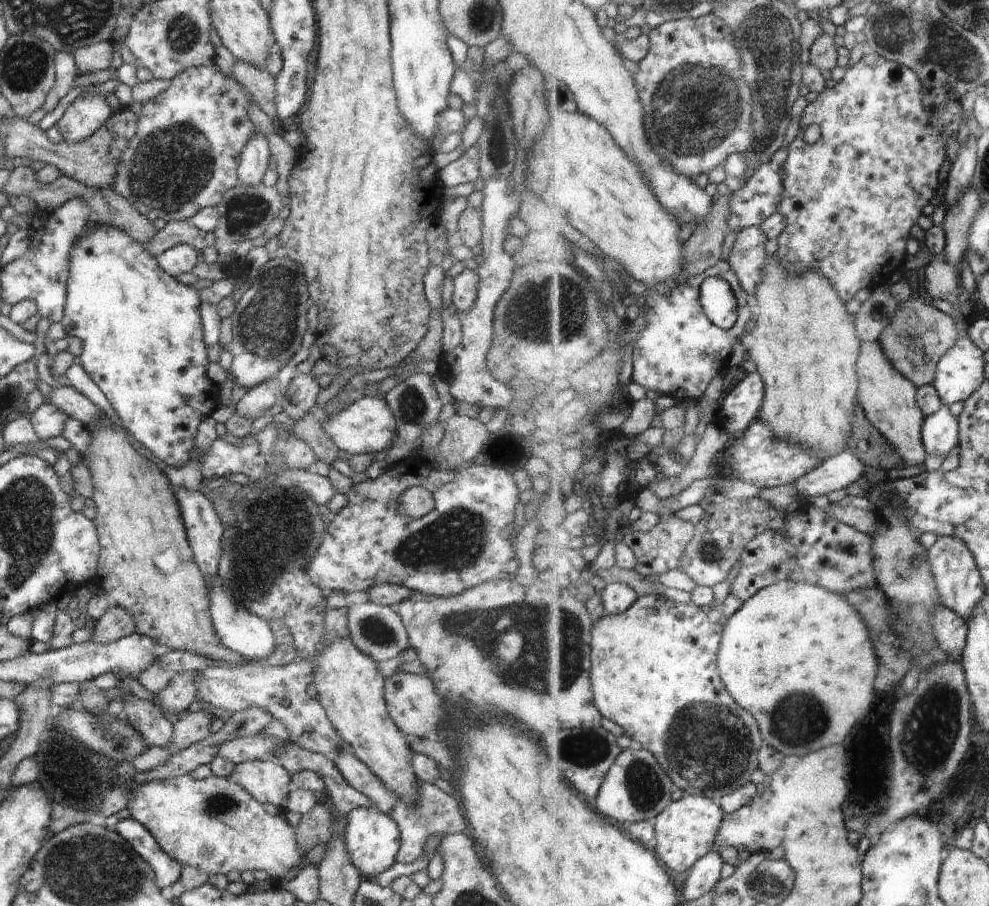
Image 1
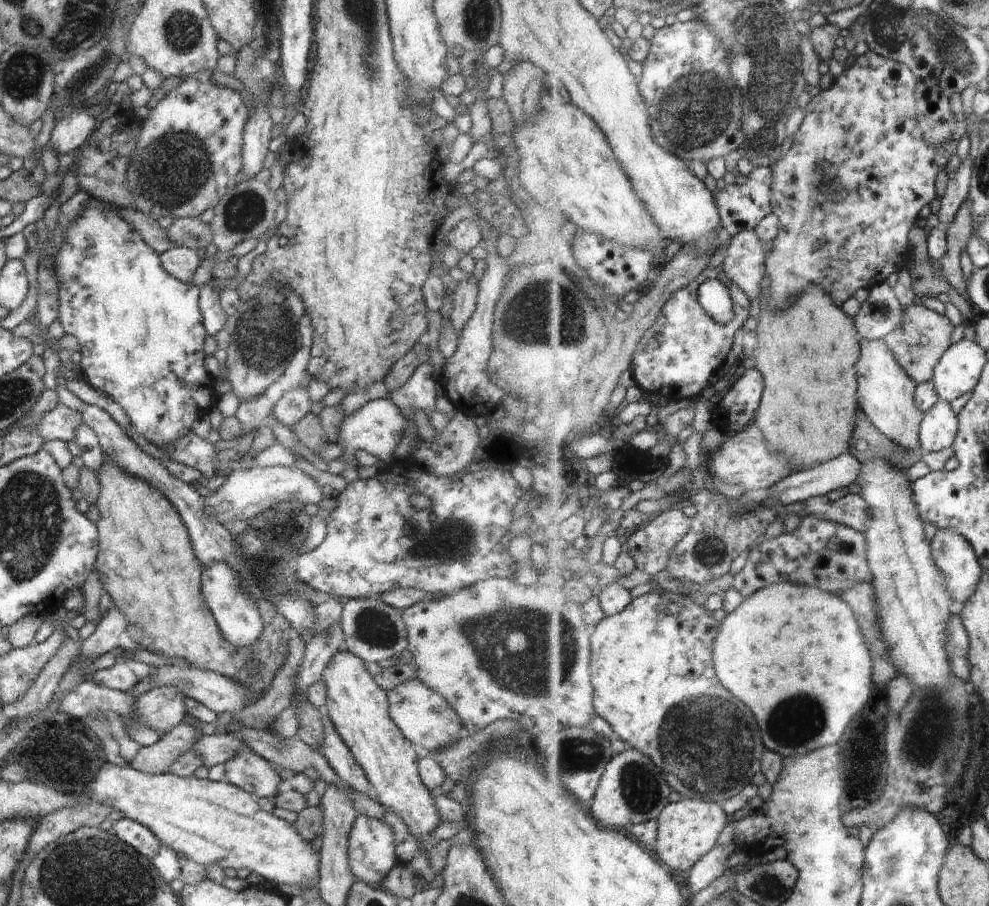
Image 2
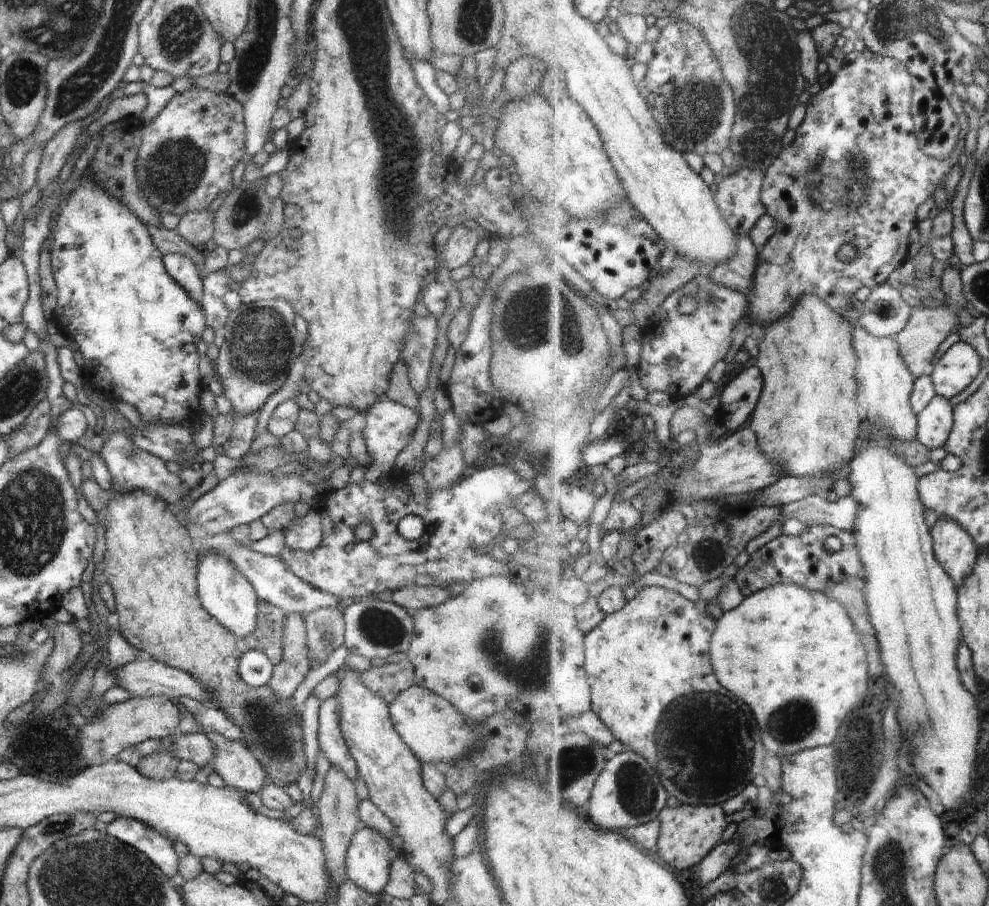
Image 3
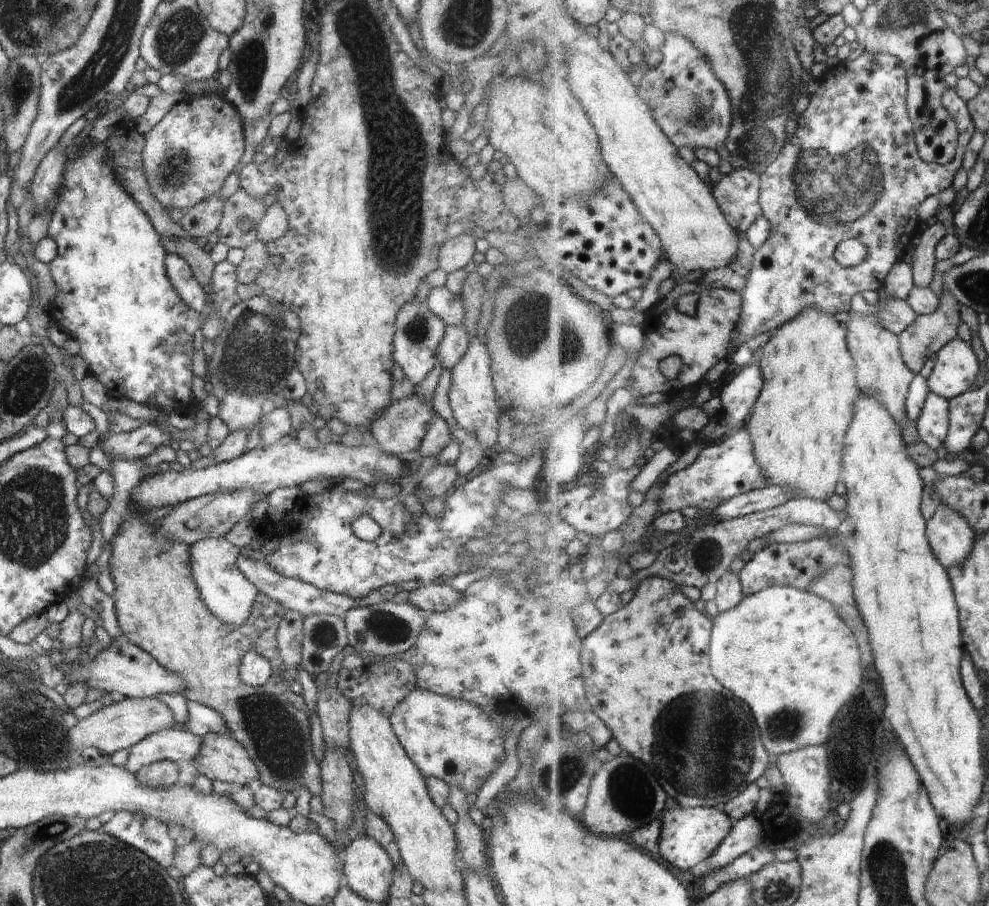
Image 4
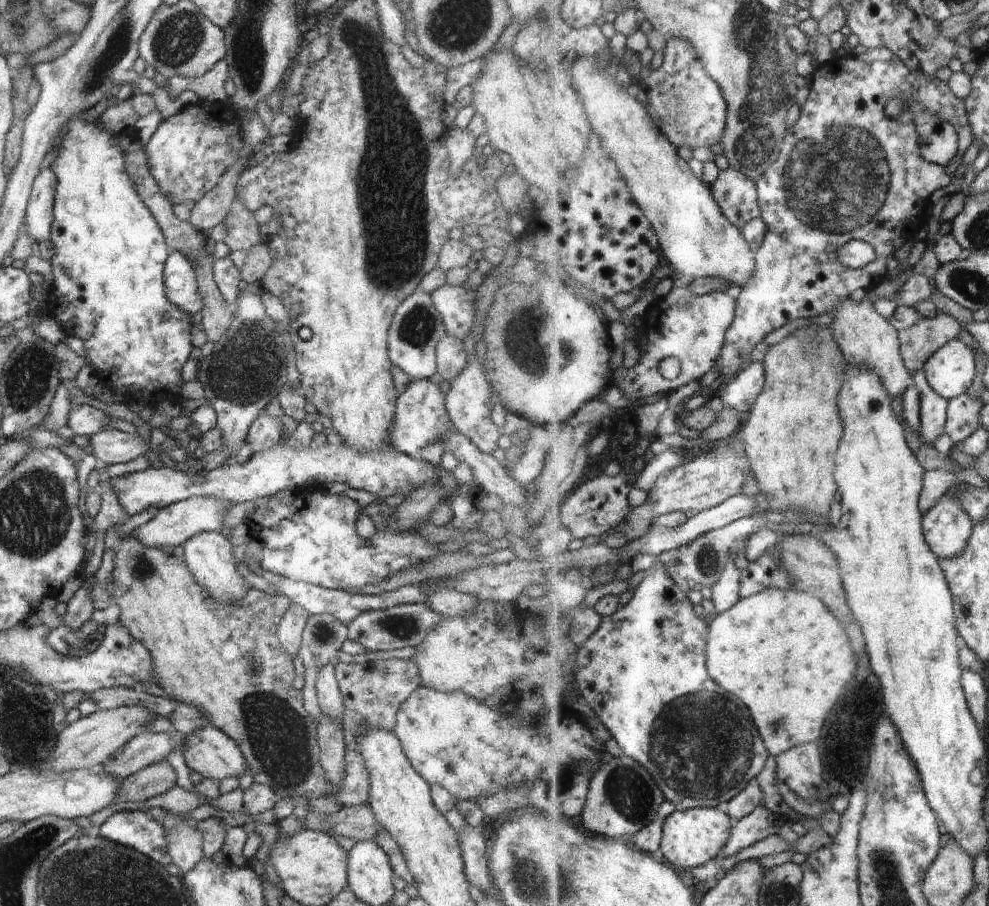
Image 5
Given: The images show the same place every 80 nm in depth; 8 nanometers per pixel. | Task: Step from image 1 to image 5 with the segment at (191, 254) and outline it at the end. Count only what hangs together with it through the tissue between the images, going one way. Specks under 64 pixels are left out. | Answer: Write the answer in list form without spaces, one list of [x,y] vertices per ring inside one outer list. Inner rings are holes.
[[[181,252],[169,253],[164,265],[163,277],[166,298],[176,308],[189,315],[203,309],[204,303],[199,293],[193,266]]]

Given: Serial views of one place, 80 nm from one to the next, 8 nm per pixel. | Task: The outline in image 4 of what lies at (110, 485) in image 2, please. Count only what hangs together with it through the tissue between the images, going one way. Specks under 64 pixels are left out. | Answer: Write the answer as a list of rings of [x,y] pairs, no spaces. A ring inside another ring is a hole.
[[[129,510],[129,518],[120,527],[112,543],[109,559],[115,584],[112,598],[121,634],[137,644],[137,648],[151,654],[169,673],[179,675],[185,686],[179,693],[184,699],[207,706],[222,717],[231,737],[246,749],[250,760],[253,760],[257,770],[257,784],[268,785],[283,794],[298,793],[301,788],[308,788],[312,796],[321,796],[321,770],[311,749],[313,742],[307,706],[303,696],[288,696],[293,692],[285,677],[285,664],[277,645],[277,630],[287,610],[279,602],[259,592],[250,616],[241,627],[221,621],[212,614],[200,596],[190,568],[189,545],[158,537],[155,534],[156,522],[146,523],[143,519],[146,513],[148,511],[134,515]],[[250,651],[261,654],[272,667],[271,677],[259,687],[250,686],[240,678],[242,657]]]

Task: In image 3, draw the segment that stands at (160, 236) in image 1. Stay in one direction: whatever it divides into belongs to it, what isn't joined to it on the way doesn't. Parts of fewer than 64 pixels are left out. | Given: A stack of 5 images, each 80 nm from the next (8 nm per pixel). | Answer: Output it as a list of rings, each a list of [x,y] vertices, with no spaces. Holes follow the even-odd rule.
[[[208,209],[187,212],[181,216],[179,225],[175,228],[177,233],[186,240],[187,243],[196,248],[203,248],[204,244],[213,238],[215,231],[216,212]]]

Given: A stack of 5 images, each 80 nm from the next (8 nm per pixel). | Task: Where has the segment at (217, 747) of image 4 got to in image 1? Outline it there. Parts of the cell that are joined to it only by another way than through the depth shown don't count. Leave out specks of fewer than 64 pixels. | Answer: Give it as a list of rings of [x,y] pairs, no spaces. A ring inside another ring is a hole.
[[[273,761],[242,762],[234,766],[228,780],[246,788],[261,805],[268,802],[280,811],[286,810],[288,794],[293,788],[288,770]]]

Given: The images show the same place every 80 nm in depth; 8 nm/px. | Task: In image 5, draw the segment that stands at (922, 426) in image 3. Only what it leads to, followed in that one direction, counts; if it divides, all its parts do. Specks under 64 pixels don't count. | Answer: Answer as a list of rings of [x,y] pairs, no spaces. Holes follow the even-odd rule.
[[[925,368],[913,375],[913,382],[922,394],[921,438],[923,442],[933,444],[947,432],[950,401],[936,392],[935,387],[928,380]]]

